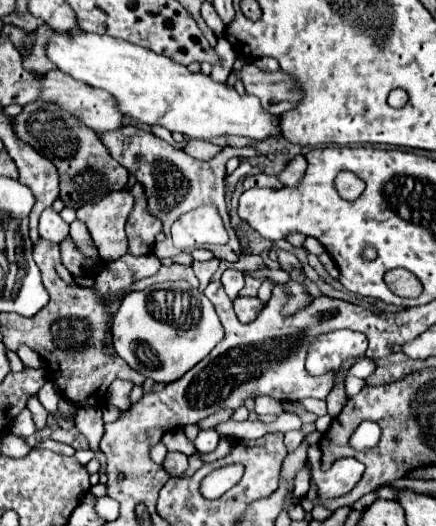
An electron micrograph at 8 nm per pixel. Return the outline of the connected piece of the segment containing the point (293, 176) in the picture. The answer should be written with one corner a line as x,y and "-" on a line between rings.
298,155
298,157
294,157
290,163
288,163
288,167
286,169
282,169
276,177
284,183
284,185
288,185
288,187
294,187
294,185
298,185
300,183
300,179
304,177
304,169
306,169
306,161
304,161
304,157
302,155

